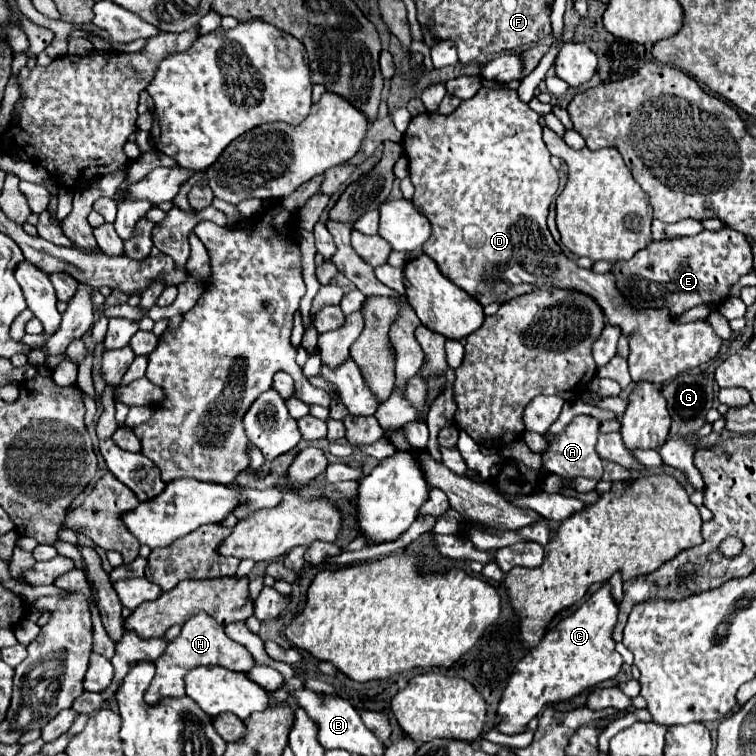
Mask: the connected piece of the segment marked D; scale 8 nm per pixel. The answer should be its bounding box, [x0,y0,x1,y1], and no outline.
[403,87,723,383]

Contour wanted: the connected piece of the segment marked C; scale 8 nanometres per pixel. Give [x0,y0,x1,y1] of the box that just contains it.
[497,583,623,735]

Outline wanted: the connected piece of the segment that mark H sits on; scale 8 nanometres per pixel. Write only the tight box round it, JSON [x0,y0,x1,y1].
[145,613,253,705]

